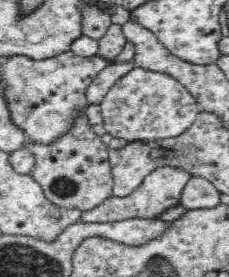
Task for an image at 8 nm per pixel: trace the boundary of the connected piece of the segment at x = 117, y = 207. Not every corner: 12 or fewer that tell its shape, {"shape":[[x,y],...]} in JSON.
{"shape":[[171,165],[151,171],[131,194],[112,194],[80,221],[155,218],[180,202],[192,174]]}

